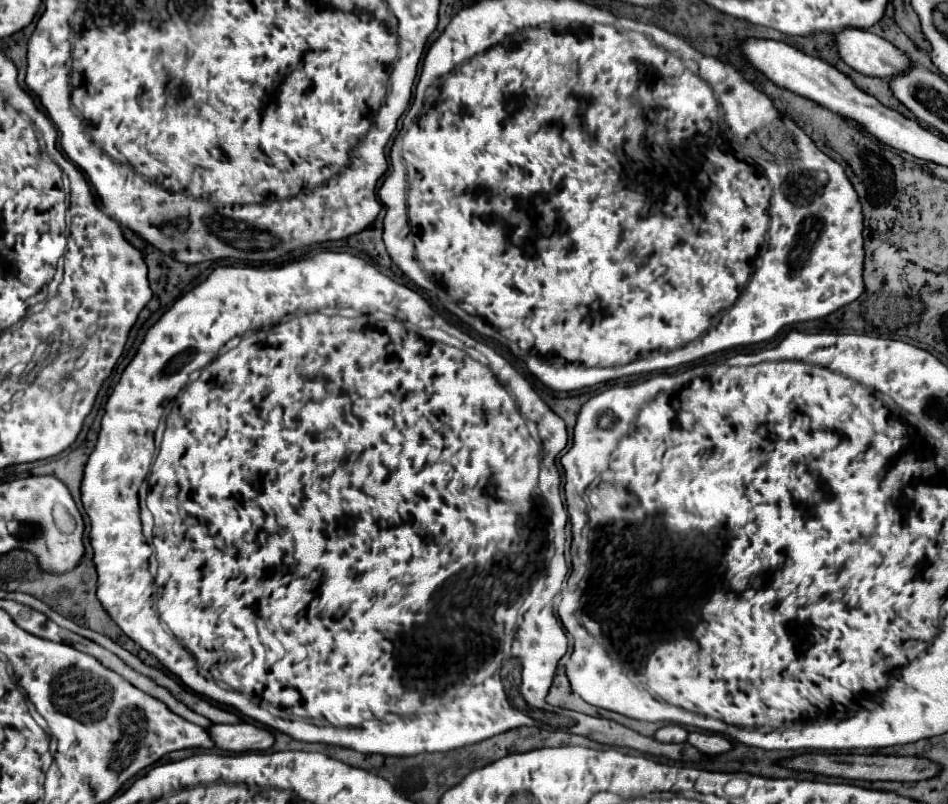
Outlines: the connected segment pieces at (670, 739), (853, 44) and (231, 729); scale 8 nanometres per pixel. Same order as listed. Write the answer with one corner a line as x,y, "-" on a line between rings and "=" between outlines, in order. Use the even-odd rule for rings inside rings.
665,725
655,733
655,739
661,743
685,743
687,735
687,729
681,725
=
847,29
835,37
841,59
863,75
891,79
895,75
903,75
903,71
911,67
909,55
869,31
=
237,723
237,725
211,725
207,729
209,737
213,739
215,747
223,751
265,751
273,745
273,735
267,729

